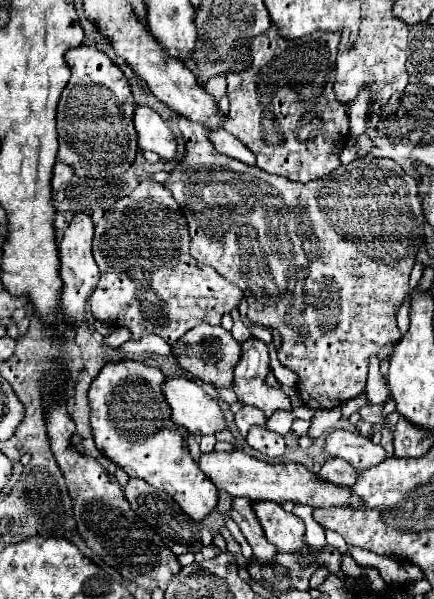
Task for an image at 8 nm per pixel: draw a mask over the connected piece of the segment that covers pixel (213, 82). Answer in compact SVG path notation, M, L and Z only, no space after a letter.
M218 75L218 77L212 77L208 83L206 83L206 91L214 97L214 101L218 103L220 97L226 93L226 75Z

